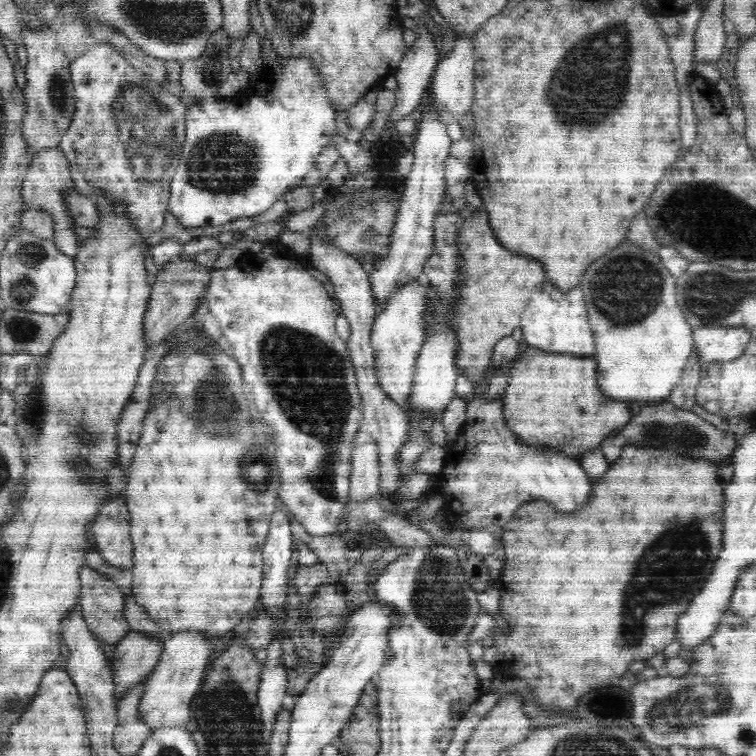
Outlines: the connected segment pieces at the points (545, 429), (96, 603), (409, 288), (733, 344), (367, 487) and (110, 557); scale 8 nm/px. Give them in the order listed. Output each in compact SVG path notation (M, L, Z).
M532 347L517 358L520 360L515 359L509 365L514 368L510 370L510 384L501 402L508 426L524 444L580 458L588 450L594 450L612 430L630 422L632 412L624 402L612 402L612 398L600 394L594 358L548 354Z
M90 567L82 568L80 585L82 585L81 613L84 615L92 634L101 642L111 645L119 643L130 630L128 621L124 616L124 595L120 588L98 570Z
M416 278L411 284L395 290L387 298L387 304L377 312L371 330L371 347L373 348L373 372L378 377L384 393L398 406L404 406L414 390L415 366L422 352L424 330L425 286L422 278Z
M705 326L692 330L693 349L702 364L719 364L742 356L751 341L750 330L744 327Z
M376 441L366 442L353 449L352 474L348 505L367 498L378 497L380 490L380 457Z
M126 502L108 504L100 510L92 524L96 551L110 566L130 569L133 566L134 544Z

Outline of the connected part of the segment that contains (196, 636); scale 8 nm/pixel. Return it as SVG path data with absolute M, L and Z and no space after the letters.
M178 630L167 635L160 661L144 683L144 692L138 705L139 719L145 722L152 731L162 726L183 726L188 724L190 720L188 716L190 714L190 702L194 698L194 692L198 692L198 688L202 686L202 674L206 672L206 666L210 664L208 660L210 660L212 648L214 648L214 644L208 642L206 637L211 637L211 634L203 634L203 631L200 630Z

